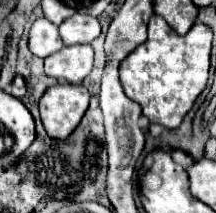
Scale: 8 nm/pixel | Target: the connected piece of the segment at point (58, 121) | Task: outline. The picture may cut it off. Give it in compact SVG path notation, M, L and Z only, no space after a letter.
M58 83L40 99L40 117L52 139L66 139L88 109L90 93L82 85Z

